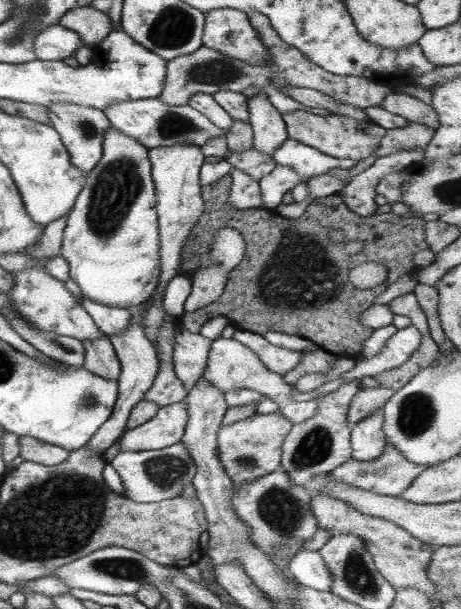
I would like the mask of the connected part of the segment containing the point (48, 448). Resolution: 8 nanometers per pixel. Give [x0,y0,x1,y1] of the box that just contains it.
[19,436,70,466]

